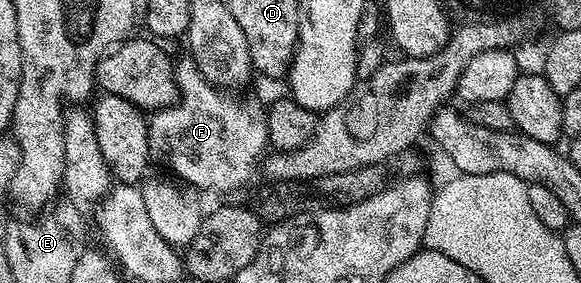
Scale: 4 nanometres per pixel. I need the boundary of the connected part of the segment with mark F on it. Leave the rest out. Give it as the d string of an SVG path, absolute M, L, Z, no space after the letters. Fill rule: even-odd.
M191 57L177 58L174 66L178 98L148 119L149 156L169 167L177 180L190 186L213 193L246 186L270 147L265 104L256 99L243 99L240 93L208 82Z

